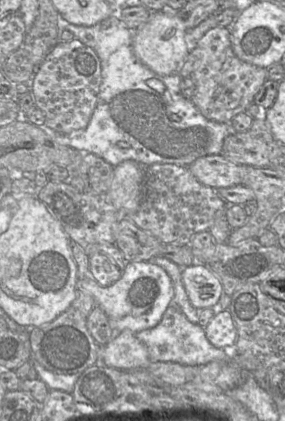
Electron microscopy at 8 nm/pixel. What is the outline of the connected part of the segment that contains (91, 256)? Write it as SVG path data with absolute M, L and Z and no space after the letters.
M114 243L97 244L85 250L92 277L100 286L110 286L120 279L126 260Z

